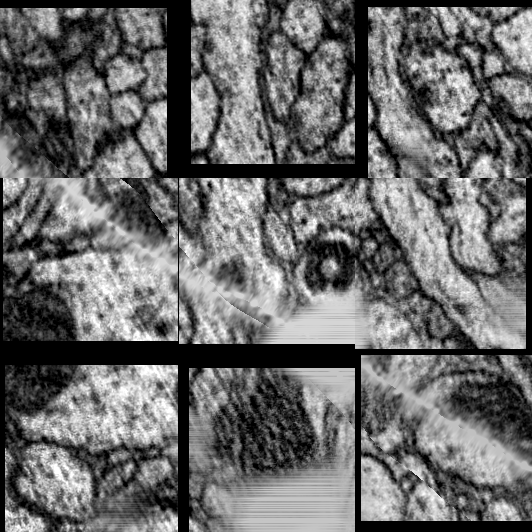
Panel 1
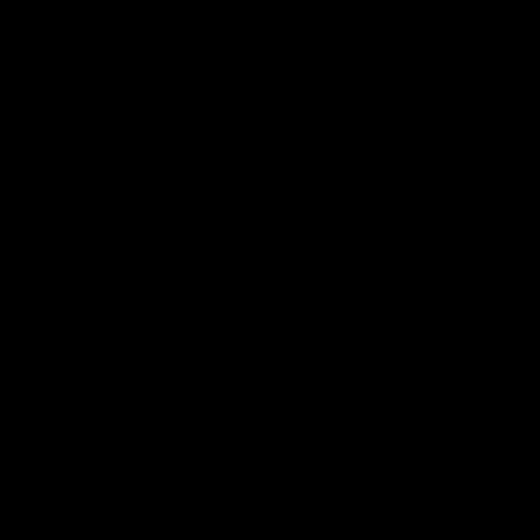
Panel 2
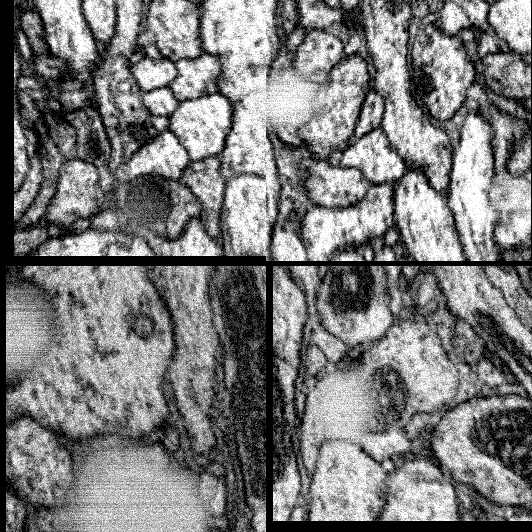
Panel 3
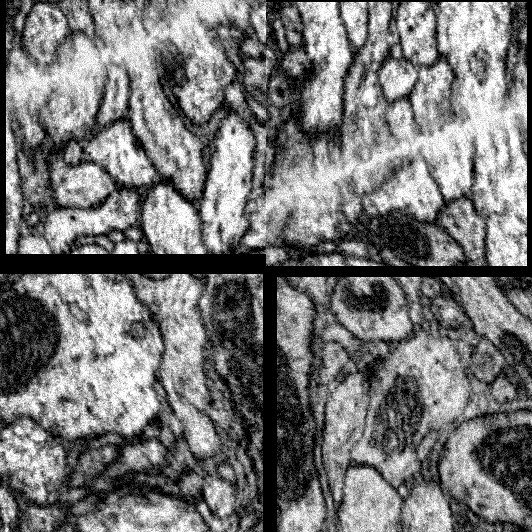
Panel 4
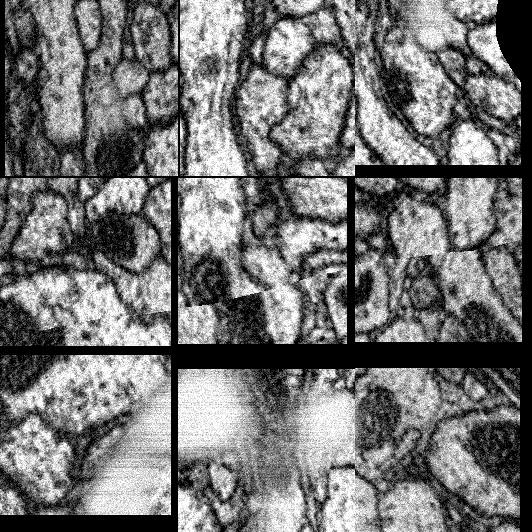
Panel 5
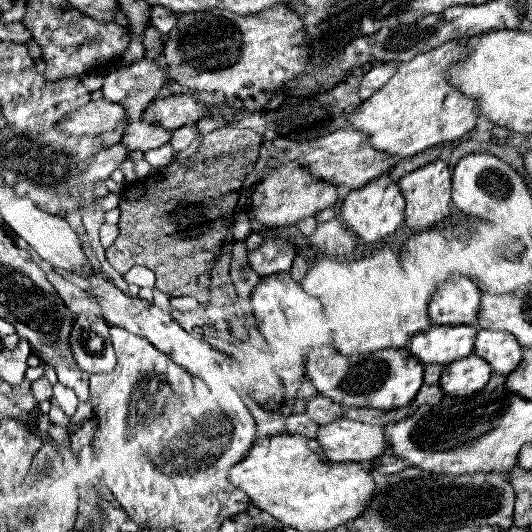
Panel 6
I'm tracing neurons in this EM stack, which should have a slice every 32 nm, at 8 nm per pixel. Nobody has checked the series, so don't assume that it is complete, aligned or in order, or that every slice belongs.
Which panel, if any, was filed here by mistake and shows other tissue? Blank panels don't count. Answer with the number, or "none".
6

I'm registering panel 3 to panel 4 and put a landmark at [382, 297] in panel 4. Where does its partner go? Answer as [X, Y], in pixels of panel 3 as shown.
[366, 290]

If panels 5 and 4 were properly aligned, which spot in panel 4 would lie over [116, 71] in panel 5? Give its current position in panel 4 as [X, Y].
[383, 69]

